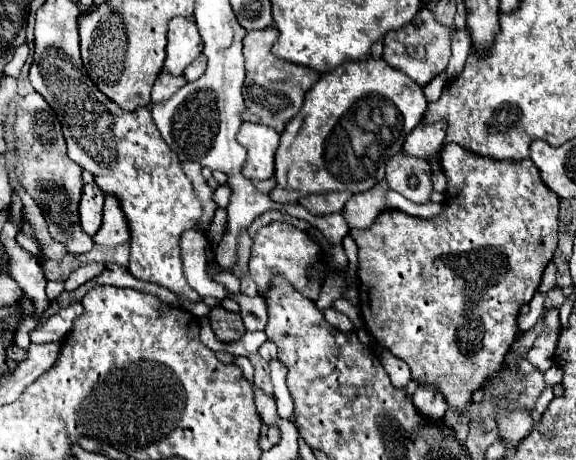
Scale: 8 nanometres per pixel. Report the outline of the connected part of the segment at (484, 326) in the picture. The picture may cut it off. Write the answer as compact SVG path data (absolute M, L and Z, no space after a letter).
M445 145L441 151L441 167L447 173L447 191L443 199L443 211L437 217L423 219L413 217L403 211L387 209L375 217L375 223L367 229L351 229L349 235L359 245L359 309L361 319L365 321L365 327L371 331L371 335L377 339L377 343L385 349L389 349L395 357L403 359L413 379L419 385L433 385L437 387L445 399L447 405L455 411L463 413L465 407L471 403L471 393L479 389L491 375L495 375L501 369L503 357L513 345L513 341L519 335L517 327L517 315L519 307L523 303L529 303L535 295L535 289L541 281L541 275L549 261L553 259L553 253L557 249L557 213L559 213L559 197L541 181L539 169L533 165L531 159L525 161L493 161L491 157L477 157L477 153L469 153L469 149L461 149L461 145Z

